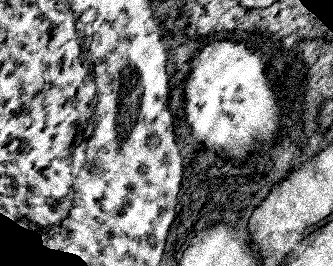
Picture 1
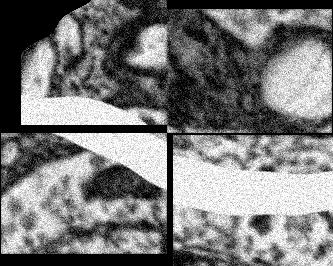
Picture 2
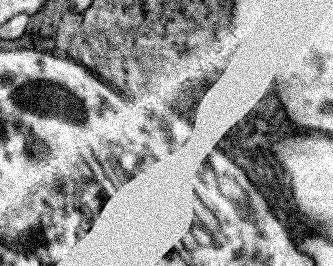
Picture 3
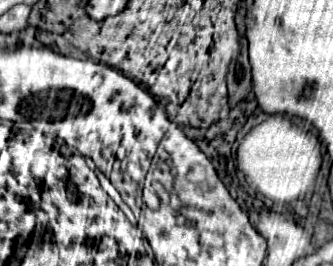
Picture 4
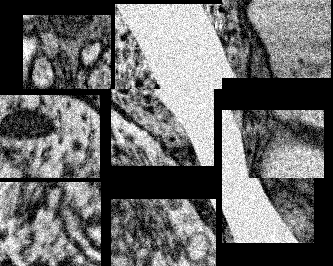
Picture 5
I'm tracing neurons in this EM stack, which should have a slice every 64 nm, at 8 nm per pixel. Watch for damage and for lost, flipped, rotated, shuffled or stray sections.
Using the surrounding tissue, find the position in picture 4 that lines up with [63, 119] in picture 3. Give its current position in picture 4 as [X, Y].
[78, 119]

